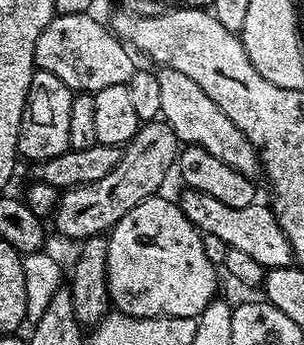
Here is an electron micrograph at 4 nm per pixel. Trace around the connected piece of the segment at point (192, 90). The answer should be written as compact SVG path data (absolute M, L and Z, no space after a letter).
M160 67L156 76L161 90L161 118L176 134L181 144L206 149L218 161L225 161L226 165L238 169L247 179L253 180L261 174L260 158L249 139L194 81L190 81L190 77L186 77L186 73Z

